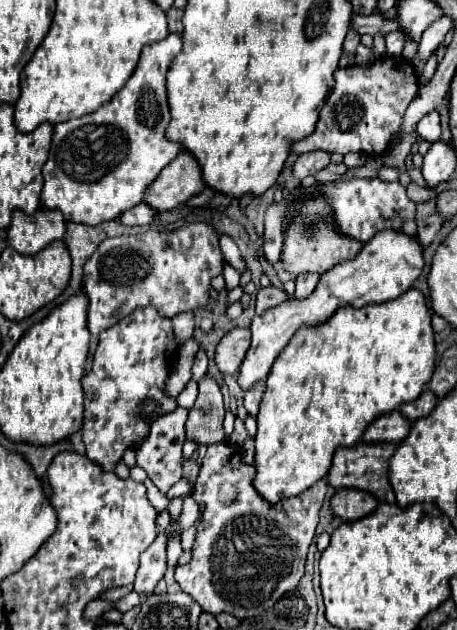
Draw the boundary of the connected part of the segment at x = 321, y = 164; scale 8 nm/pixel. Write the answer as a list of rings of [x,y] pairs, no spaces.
[[[319,150],[319,152],[307,152],[297,158],[293,164],[293,176],[297,180],[303,180],[305,176],[315,176],[319,170],[323,170],[329,164],[329,154]]]

